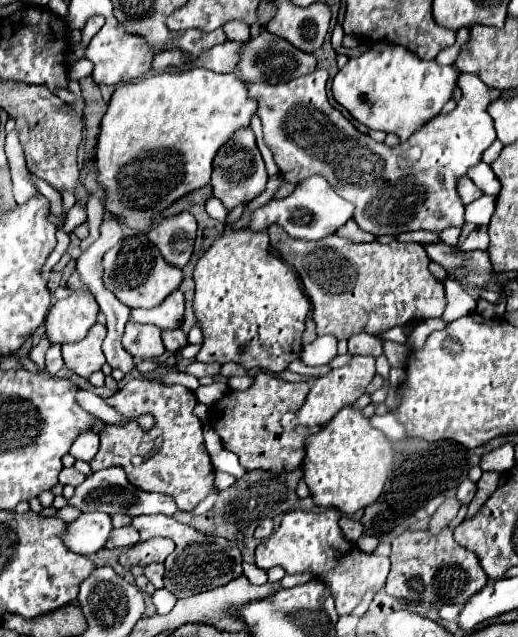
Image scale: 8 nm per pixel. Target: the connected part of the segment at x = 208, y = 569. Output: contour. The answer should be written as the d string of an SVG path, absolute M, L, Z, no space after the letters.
M163 514L137 516L131 520L131 526L139 530L141 538L165 536L175 542L173 554L165 560L165 588L171 590L177 598L187 598L205 590L219 588L243 574L241 552L235 542L201 534L187 524L179 524L173 516L163 516Z

